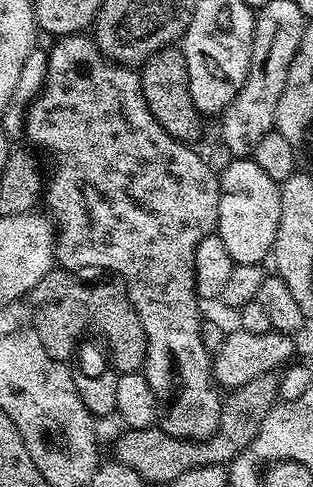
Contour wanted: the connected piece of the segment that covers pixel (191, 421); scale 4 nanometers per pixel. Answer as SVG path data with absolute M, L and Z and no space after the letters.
M70 35L54 40L53 49L48 50L46 59L45 86L25 110L24 136L29 136L33 145L46 149L53 156L53 174L48 174L47 184L43 189L43 205L48 216L55 225L55 261L60 268L70 271L85 271L92 265L106 265L110 274L122 277L129 292L131 303L139 315L139 323L145 336L145 364L143 372L147 383L151 383L151 391L155 391L157 400L157 425L167 435L187 439L188 441L205 441L219 427L222 394L213 379L213 358L205 345L203 336L203 316L197 295L197 272L195 271L195 255L197 245L204 237L212 237L217 232L219 219L219 199L221 198L221 182L218 170L212 169L199 154L193 150L192 144L175 139L159 127L159 119L151 115L147 103L141 94L141 74L136 68L118 65L107 57L101 56L96 41L89 35Z

